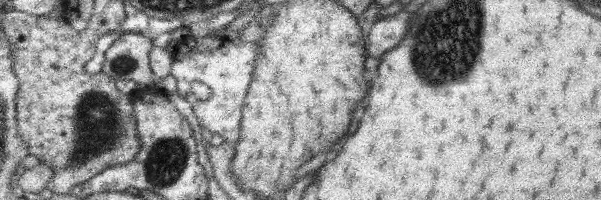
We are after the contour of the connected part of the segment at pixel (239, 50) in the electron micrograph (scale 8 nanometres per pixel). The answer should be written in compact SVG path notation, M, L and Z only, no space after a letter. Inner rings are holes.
M182 23L171 32L171 37L178 43L174 52L172 75L177 81L177 92L190 102L199 124L212 134L221 136L225 141L235 144L239 141L243 110L246 97L250 92L256 63L258 63L259 42L241 43L239 40L226 40L224 36L213 37L217 29L207 27L209 23L187 26ZM201 81L210 88L211 95L199 100L193 94L191 83Z

